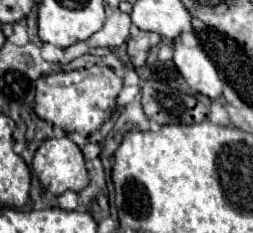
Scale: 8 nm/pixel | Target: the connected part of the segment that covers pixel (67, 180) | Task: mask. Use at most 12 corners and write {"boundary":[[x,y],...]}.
{"boundary":[[69,137],[47,139],[31,168],[53,195],[89,185]]}

